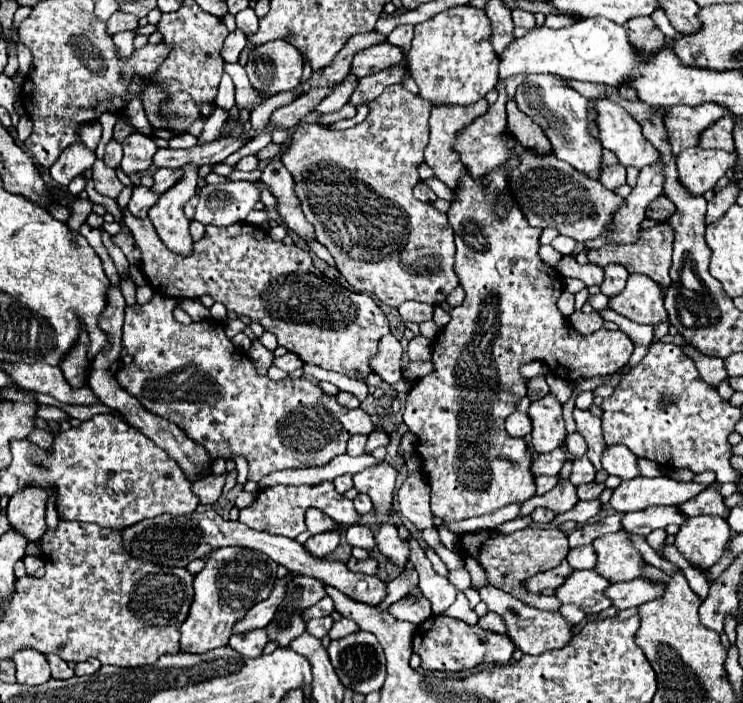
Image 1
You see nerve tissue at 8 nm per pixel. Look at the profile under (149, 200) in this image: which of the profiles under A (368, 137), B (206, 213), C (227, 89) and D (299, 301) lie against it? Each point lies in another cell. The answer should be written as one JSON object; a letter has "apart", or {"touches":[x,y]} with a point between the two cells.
{"A":"apart","B":"apart","C":"apart","D":{"touches":[135,215]}}

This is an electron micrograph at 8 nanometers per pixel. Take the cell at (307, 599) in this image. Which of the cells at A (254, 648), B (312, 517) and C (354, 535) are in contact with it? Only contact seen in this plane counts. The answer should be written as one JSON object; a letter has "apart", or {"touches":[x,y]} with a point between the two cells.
{"A":{"touches":[266,634]},"B":"apart","C":"apart"}

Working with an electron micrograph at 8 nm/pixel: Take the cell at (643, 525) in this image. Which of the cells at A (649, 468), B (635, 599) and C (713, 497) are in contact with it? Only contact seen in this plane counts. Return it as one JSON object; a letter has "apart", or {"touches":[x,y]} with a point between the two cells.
{"A":"apart","B":"apart","C":{"touches":[681,512]}}

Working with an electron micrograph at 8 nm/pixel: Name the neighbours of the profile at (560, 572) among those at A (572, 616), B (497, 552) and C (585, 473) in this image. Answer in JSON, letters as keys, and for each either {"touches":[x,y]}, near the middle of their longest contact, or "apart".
{"A":"apart","B":{"touches":[537,574]},"C":"apart"}

